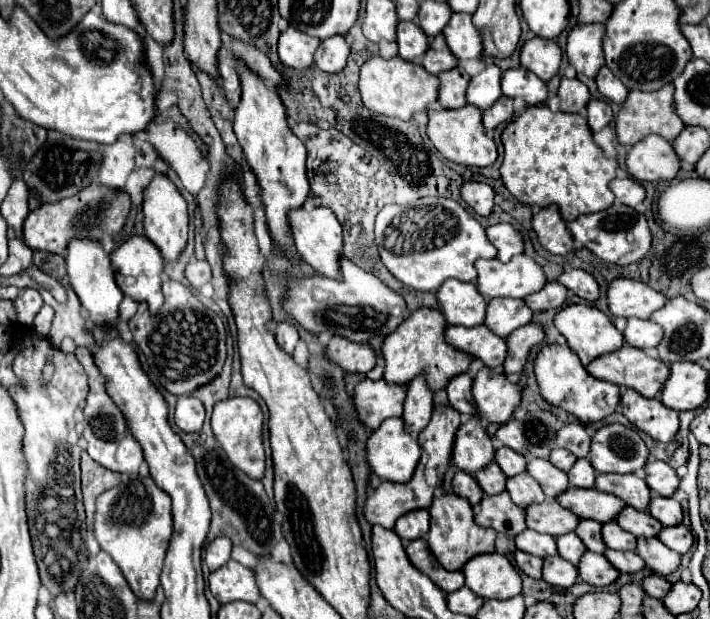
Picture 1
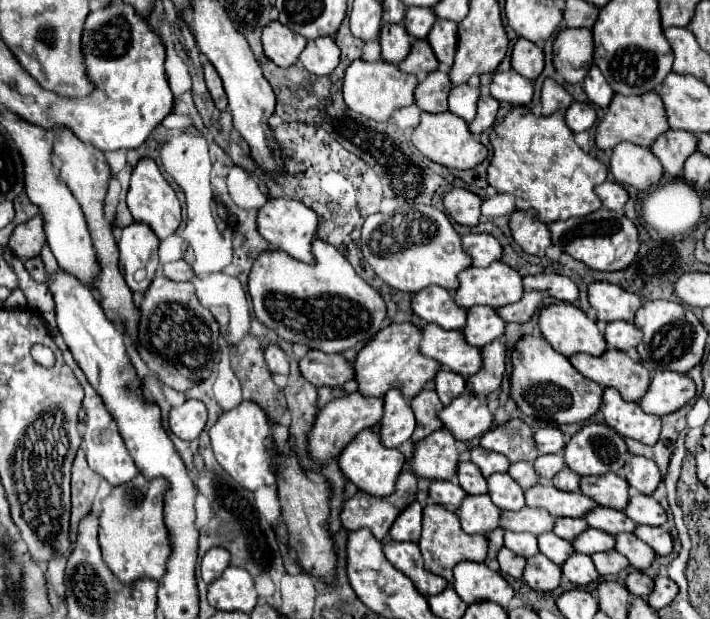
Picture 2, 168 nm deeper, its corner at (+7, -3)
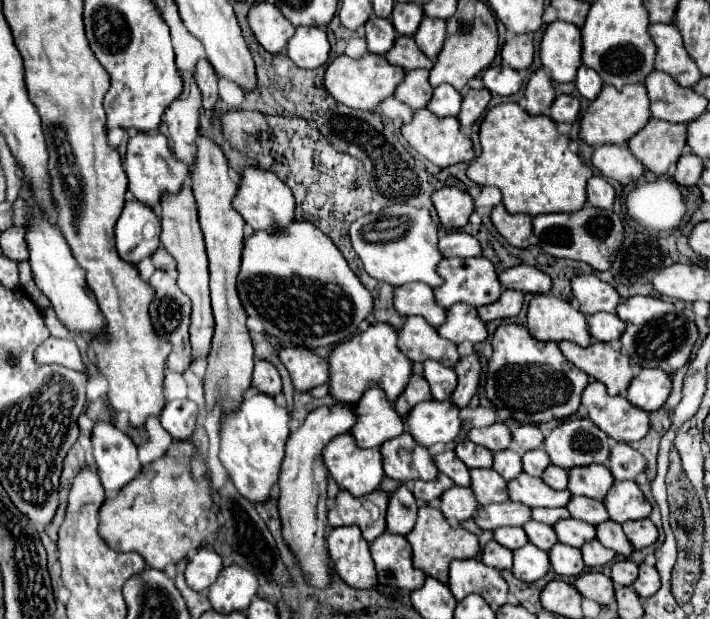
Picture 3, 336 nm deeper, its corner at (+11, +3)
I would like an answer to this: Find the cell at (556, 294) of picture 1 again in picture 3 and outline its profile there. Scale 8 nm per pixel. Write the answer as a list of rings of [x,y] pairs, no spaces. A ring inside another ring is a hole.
[[[504,290],[502,296],[500,296],[494,304],[480,306],[480,308],[478,308],[478,316],[480,316],[484,322],[512,318],[512,316],[516,316],[516,314],[520,312],[520,308],[522,308],[522,298],[524,298],[522,292]]]

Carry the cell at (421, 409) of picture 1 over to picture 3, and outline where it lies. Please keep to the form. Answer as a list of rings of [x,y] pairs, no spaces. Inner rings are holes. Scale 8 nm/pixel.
[[[368,388],[354,404],[354,414],[356,424],[350,434],[356,438],[358,448],[378,448],[382,442],[404,432],[402,418],[380,388]]]

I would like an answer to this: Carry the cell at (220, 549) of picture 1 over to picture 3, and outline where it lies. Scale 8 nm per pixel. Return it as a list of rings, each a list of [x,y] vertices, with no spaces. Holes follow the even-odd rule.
[[[202,548],[192,556],[192,560],[186,566],[186,584],[194,592],[206,592],[208,586],[216,582],[220,570],[220,556],[210,548]]]

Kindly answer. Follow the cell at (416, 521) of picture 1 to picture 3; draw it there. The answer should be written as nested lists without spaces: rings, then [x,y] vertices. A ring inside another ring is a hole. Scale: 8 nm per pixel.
[[[400,486],[388,496],[388,512],[386,512],[386,530],[392,534],[406,536],[416,524],[416,500],[406,486]]]

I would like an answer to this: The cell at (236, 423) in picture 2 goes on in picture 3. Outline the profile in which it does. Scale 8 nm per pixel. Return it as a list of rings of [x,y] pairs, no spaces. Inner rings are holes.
[[[254,394],[246,396],[240,412],[226,416],[220,424],[220,462],[228,470],[236,490],[252,504],[268,502],[272,498],[272,486],[278,480],[284,444],[290,434],[288,422],[290,416],[284,406],[278,406],[270,396]]]

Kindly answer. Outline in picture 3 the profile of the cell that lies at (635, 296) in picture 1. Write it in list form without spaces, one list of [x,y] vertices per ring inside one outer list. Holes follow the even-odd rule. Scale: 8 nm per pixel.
[[[578,274],[572,278],[572,294],[580,302],[580,312],[584,316],[596,312],[616,312],[620,294],[606,282],[598,280],[594,274]]]

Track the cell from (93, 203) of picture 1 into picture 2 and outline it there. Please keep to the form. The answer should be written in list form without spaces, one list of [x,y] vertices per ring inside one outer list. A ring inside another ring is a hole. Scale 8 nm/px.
[[[34,216],[32,220],[18,224],[8,242],[8,246],[20,260],[38,256],[42,252],[44,244],[46,244],[46,232],[44,232],[42,216]]]

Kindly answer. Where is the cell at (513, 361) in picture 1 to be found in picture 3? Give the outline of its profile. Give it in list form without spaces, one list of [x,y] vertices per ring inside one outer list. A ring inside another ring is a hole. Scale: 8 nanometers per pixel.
[[[470,354],[466,358],[460,358],[460,362],[456,364],[454,370],[458,374],[458,386],[452,392],[452,396],[448,398],[448,402],[452,402],[456,408],[464,408],[478,390],[480,360],[476,354]]]

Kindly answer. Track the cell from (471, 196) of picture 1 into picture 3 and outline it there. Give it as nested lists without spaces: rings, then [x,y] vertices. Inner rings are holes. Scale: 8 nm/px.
[[[444,186],[432,194],[432,202],[440,224],[450,230],[460,230],[468,224],[468,218],[474,210],[474,200],[468,192],[458,190],[456,186]]]

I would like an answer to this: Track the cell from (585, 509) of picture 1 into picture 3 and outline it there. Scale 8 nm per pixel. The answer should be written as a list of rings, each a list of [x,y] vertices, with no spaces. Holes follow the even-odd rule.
[[[520,474],[516,480],[508,482],[508,498],[528,508],[538,506],[564,506],[570,500],[570,492],[556,492],[544,484],[542,478],[534,478],[528,474]]]

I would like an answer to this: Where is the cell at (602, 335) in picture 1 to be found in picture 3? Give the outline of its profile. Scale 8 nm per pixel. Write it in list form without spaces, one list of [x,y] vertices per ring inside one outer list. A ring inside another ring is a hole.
[[[538,294],[528,304],[526,328],[536,340],[570,340],[578,346],[588,346],[588,324],[580,310],[574,310],[566,300]]]

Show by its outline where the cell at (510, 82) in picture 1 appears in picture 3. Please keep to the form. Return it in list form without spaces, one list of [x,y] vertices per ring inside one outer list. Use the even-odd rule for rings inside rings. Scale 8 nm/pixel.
[[[502,64],[502,66],[496,66],[496,68],[488,68],[484,72],[482,80],[484,80],[484,86],[490,92],[500,94],[500,96],[514,94],[520,88],[520,84],[522,84],[520,74],[514,68],[508,68],[508,64]]]

